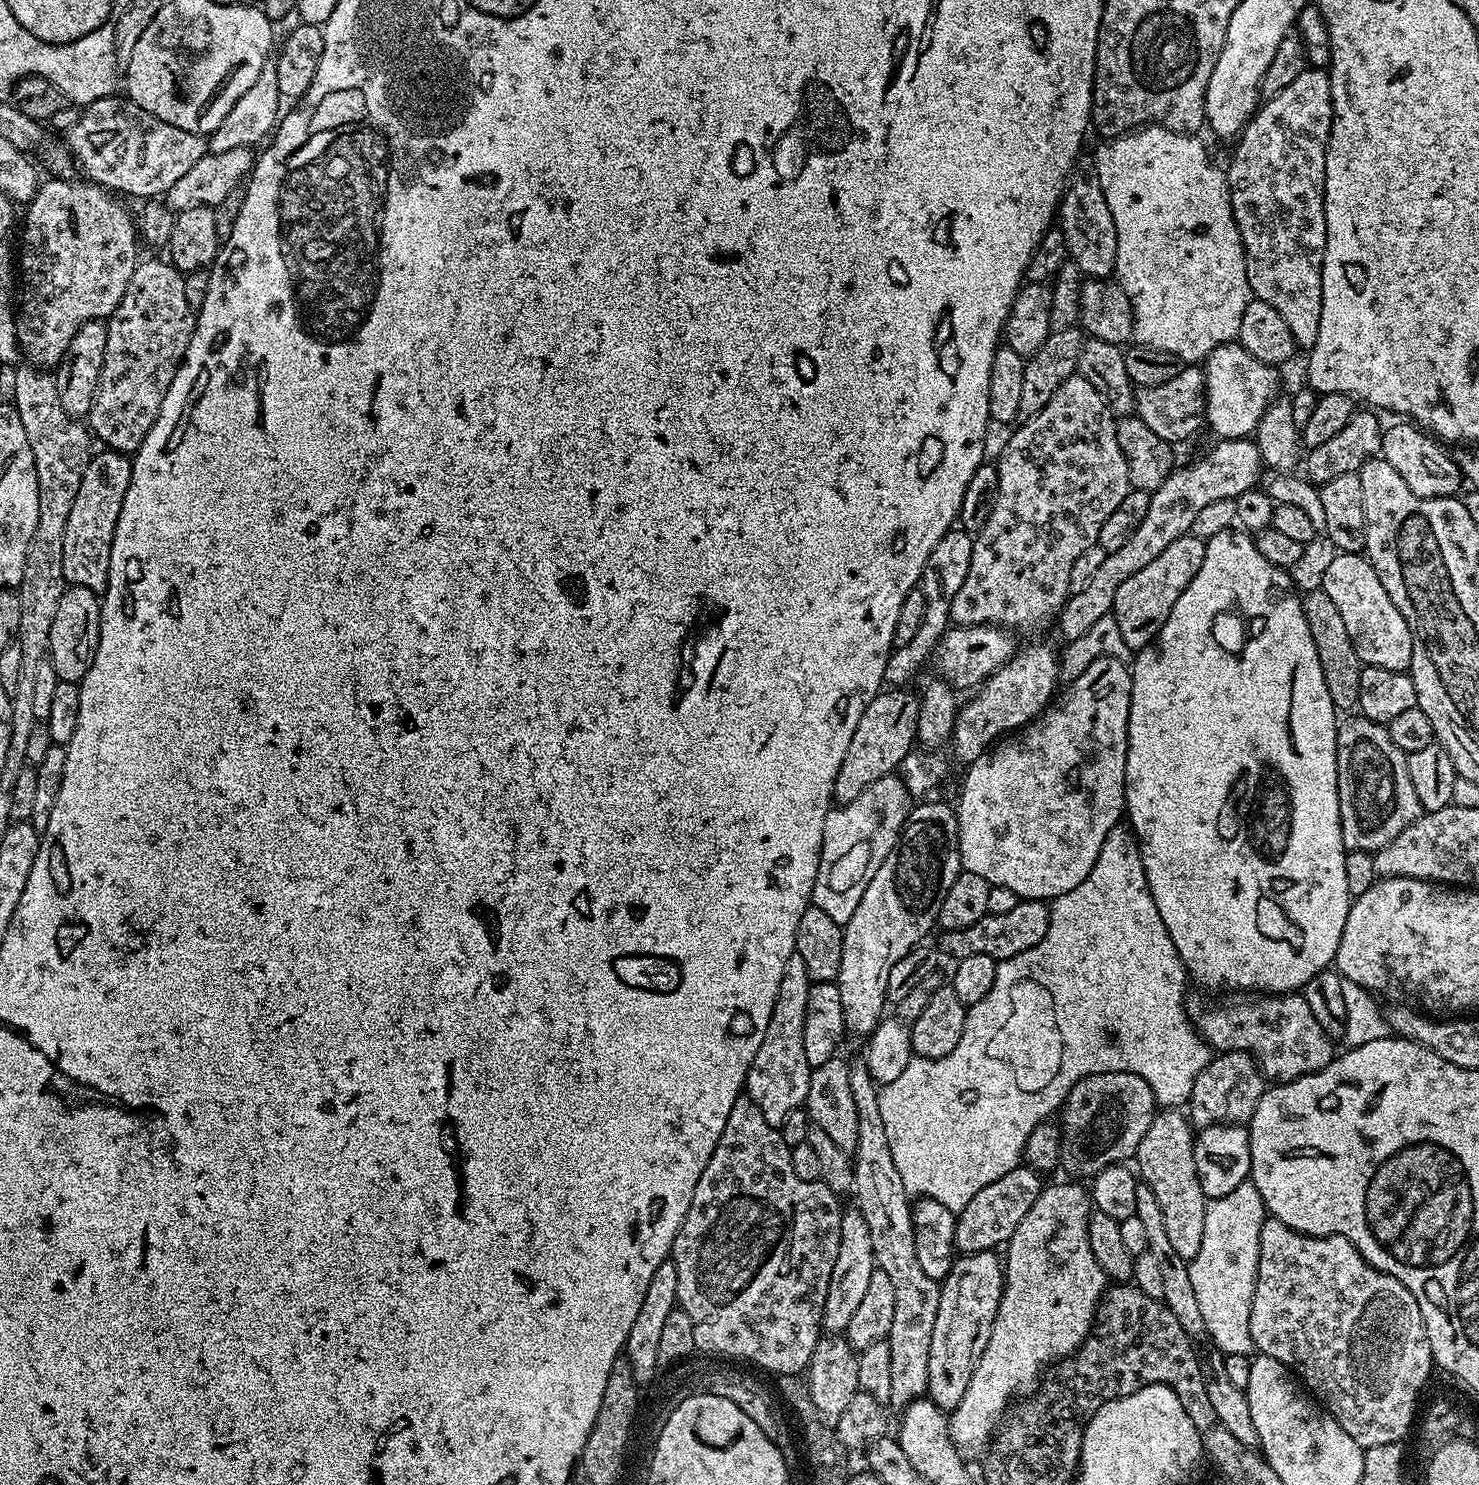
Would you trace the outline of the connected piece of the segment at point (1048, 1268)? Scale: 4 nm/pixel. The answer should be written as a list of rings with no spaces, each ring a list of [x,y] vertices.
[[[1049,1183],[1047,1187],[1043,1189],[1043,1192],[1040,1197],[1038,1197],[1037,1201],[1031,1206],[1030,1210],[1027,1211],[1022,1222],[1018,1223],[1018,1228],[1014,1230],[1013,1236],[1010,1237],[1006,1243],[1008,1260],[1006,1256],[1006,1267],[1004,1269],[1004,1293],[1000,1299],[998,1314],[994,1318],[994,1326],[992,1327],[992,1333],[990,1334],[990,1342],[986,1342],[986,1350],[982,1350],[982,1358],[974,1370],[974,1378],[970,1378],[970,1386],[966,1386],[966,1394],[962,1394],[962,1402],[958,1402],[958,1406],[952,1409],[948,1416],[948,1425],[950,1426],[952,1440],[965,1457],[971,1458],[971,1456],[976,1455],[979,1457],[981,1453],[989,1447],[994,1433],[1001,1427],[1002,1421],[1005,1419],[1006,1413],[1009,1411],[1010,1405],[1013,1403],[1012,1396],[1020,1396],[1016,1398],[1031,1397],[1033,1393],[1037,1391],[1038,1385],[1041,1383],[1042,1375],[1040,1376],[1040,1371],[1042,1371],[1044,1367],[1047,1369],[1049,1366],[1055,1365],[1057,1362],[1071,1357],[1080,1348],[1080,1345],[1088,1339],[1090,1333],[1093,1331],[1096,1323],[1096,1314],[1102,1303],[1102,1297],[1106,1291],[1106,1277],[1103,1270],[1101,1270],[1098,1266],[1098,1262],[1094,1262],[1094,1254],[1090,1254],[1084,1250],[1088,1247],[1088,1217],[1093,1211],[1093,1208],[1093,1201],[1090,1199],[1090,1192],[1087,1187],[1084,1186],[1083,1188],[1080,1184],[1050,1185]]]

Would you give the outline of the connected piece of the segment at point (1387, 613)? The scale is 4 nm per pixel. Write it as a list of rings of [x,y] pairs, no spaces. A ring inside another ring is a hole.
[[[1336,552],[1333,560],[1324,568],[1322,587],[1342,613],[1350,642],[1358,654],[1361,665],[1382,666],[1382,670],[1408,672],[1412,666],[1412,635],[1406,618],[1390,602],[1386,586],[1378,582],[1378,574],[1367,555],[1359,552]]]

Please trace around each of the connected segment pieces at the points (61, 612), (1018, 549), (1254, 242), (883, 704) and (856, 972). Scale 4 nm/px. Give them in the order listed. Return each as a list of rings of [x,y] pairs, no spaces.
[[[74,584],[65,587],[62,598],[58,602],[58,611],[54,614],[54,622],[50,626],[46,657],[54,666],[57,680],[79,684],[86,678],[86,674],[94,662],[94,654],[98,650],[100,602],[101,597],[86,586]]]
[[[1077,374],[1062,382],[1062,386],[1058,386],[1058,390],[1054,392],[1054,398],[1050,398],[1050,402],[1046,402],[1046,406],[1038,410],[1034,418],[1023,421],[1019,425],[1020,429],[1005,442],[1004,449],[1000,452],[1000,460],[995,461],[998,470],[998,494],[992,513],[986,526],[982,526],[982,530],[975,533],[970,554],[970,574],[966,574],[966,582],[962,582],[962,590],[958,590],[958,595],[954,597],[954,602],[950,606],[950,620],[953,625],[995,624],[1009,630],[1032,628],[1035,624],[1050,619],[1051,616],[1053,619],[1063,608],[1070,595],[1070,572],[1074,570],[1074,562],[1078,562],[1078,558],[1082,558],[1082,554],[1086,554],[1086,550],[1096,544],[1098,530],[1102,530],[1102,522],[1106,522],[1106,518],[1114,514],[1114,510],[1130,490],[1126,458],[1122,458],[1122,446],[1118,446],[1116,421],[1117,417],[1112,415],[1102,394],[1098,394],[1098,390],[1094,390],[1094,386],[1086,382],[1086,378]]]
[[[1305,67],[1302,74],[1298,74],[1298,78],[1294,78],[1294,82],[1290,82],[1290,86],[1286,86],[1286,90],[1278,90],[1278,94],[1267,97],[1257,107],[1253,117],[1248,121],[1243,132],[1240,133],[1235,141],[1236,149],[1232,152],[1232,161],[1226,164],[1226,175],[1228,177],[1228,189],[1230,190],[1230,202],[1232,203],[1232,213],[1234,214],[1234,222],[1238,226],[1238,230],[1242,234],[1242,242],[1244,243],[1244,257],[1246,258],[1246,278],[1250,282],[1250,290],[1253,297],[1262,302],[1266,302],[1270,306],[1274,306],[1274,310],[1278,310],[1278,314],[1282,314],[1282,318],[1286,322],[1286,326],[1290,326],[1290,334],[1294,334],[1294,342],[1297,349],[1311,350],[1318,342],[1318,326],[1320,325],[1320,311],[1322,310],[1322,266],[1324,265],[1324,247],[1326,246],[1326,214],[1324,213],[1324,179],[1326,178],[1326,150],[1328,149],[1328,139],[1330,138],[1330,130],[1332,129],[1332,95],[1330,94],[1330,78],[1327,71],[1323,68]]]
[[[881,690],[874,699],[864,706],[862,718],[858,718],[858,730],[850,738],[850,750],[838,770],[832,795],[837,805],[849,804],[866,786],[878,782],[878,778],[893,775],[898,765],[908,757],[916,744],[916,723],[920,697],[914,691]]]
[[[920,802],[920,804],[909,811],[908,817],[904,819],[904,826],[900,830],[900,835],[895,837],[896,844],[881,860],[878,870],[874,874],[874,878],[870,878],[870,886],[866,886],[866,894],[862,894],[862,902],[858,902],[858,907],[854,910],[854,914],[850,918],[850,922],[842,925],[844,929],[844,937],[842,938],[842,966],[838,970],[835,983],[840,985],[840,993],[842,994],[842,1010],[844,1011],[844,1026],[849,1033],[852,1032],[861,1038],[867,1038],[880,1024],[882,1017],[885,1015],[884,1004],[888,1000],[886,994],[886,978],[890,978],[890,970],[894,967],[894,962],[898,962],[898,958],[902,958],[906,954],[910,954],[912,948],[917,947],[928,936],[928,931],[933,927],[937,927],[940,911],[942,910],[942,902],[946,898],[946,894],[950,891],[950,886],[954,886],[954,878],[958,878],[958,874],[962,870],[960,862],[960,839],[958,838],[958,822],[956,821],[955,807],[948,804],[924,804],[928,802]]]

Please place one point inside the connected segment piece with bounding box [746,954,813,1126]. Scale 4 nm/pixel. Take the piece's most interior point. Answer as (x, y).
(778, 1080)

